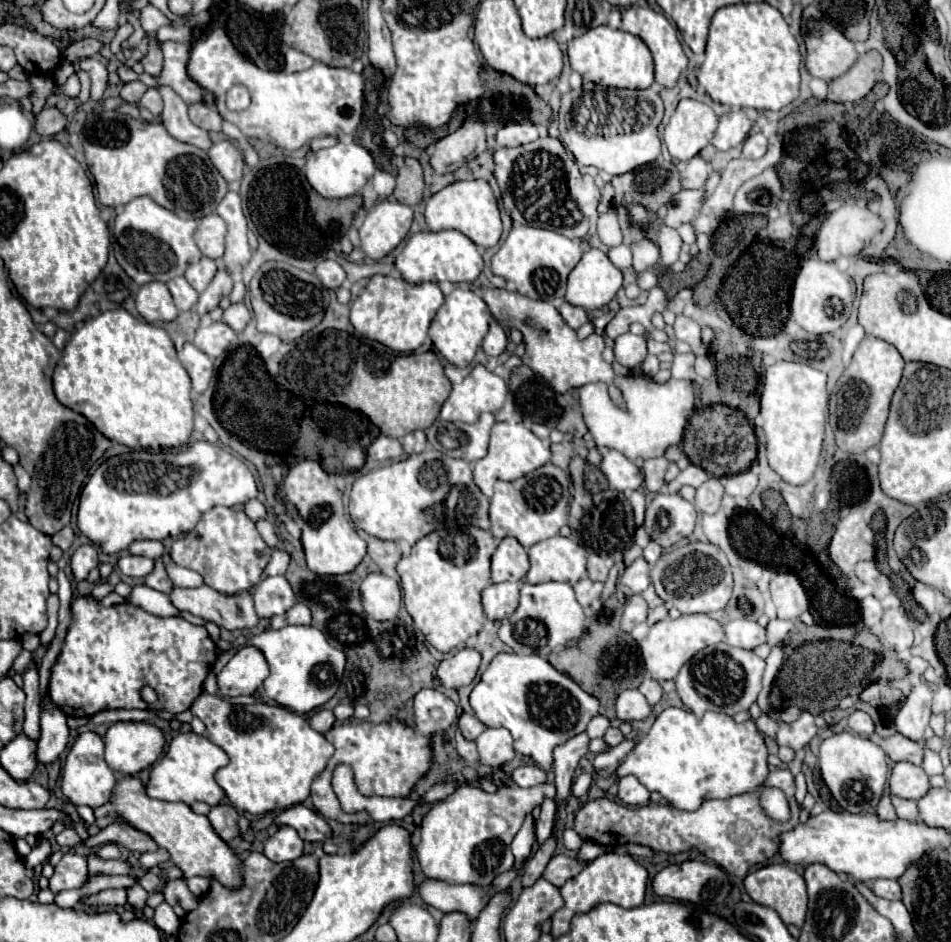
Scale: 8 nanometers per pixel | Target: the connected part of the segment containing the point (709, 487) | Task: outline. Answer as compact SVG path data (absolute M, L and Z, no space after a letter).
M709 478L707 482L703 482L697 488L695 506L699 512L713 514L713 512L717 512L719 504L721 504L721 496L723 496L723 486L721 486L719 478Z

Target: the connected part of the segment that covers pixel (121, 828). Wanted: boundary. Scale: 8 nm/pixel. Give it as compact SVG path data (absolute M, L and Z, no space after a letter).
M125 822L109 824L101 832L97 832L95 836L89 836L87 840L83 840L83 846L85 848L95 848L95 846L101 846L101 844L107 844L107 842L119 844L119 846L131 850L131 852L133 850L139 850L139 852L157 850L157 844L149 834L145 834L137 828L133 828L131 824L125 824Z

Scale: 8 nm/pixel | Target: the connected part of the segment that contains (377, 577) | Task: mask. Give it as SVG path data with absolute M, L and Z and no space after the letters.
M381 572L369 574L361 584L361 602L375 620L393 620L401 606L399 584Z

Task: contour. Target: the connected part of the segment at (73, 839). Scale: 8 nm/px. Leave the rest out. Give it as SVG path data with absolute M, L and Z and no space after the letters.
M65 828L61 834L57 834L55 836L55 840L57 840L57 844L59 846L67 846L67 848L73 848L73 846L77 846L79 842L81 842L81 838L77 836L77 832L73 830L73 828Z

